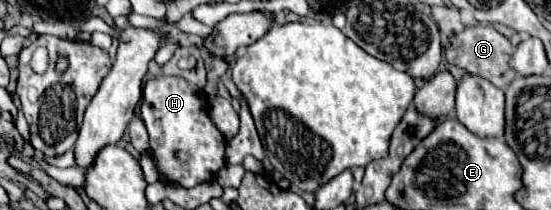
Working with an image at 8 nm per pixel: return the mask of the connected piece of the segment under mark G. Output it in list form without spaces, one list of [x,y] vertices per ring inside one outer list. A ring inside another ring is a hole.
[[[492,25],[466,27],[458,35],[452,35],[448,39],[448,43],[444,45],[444,55],[446,55],[448,63],[466,69],[472,75],[484,77],[484,79],[488,79],[490,83],[494,83],[500,89],[506,89],[516,79],[516,73],[508,65],[512,51],[514,51],[514,47],[510,45],[510,41],[504,35],[500,35]]]

